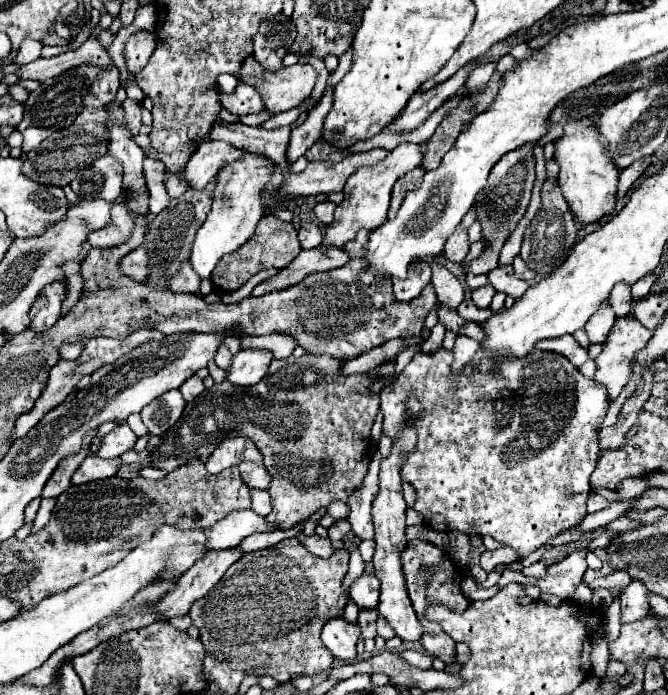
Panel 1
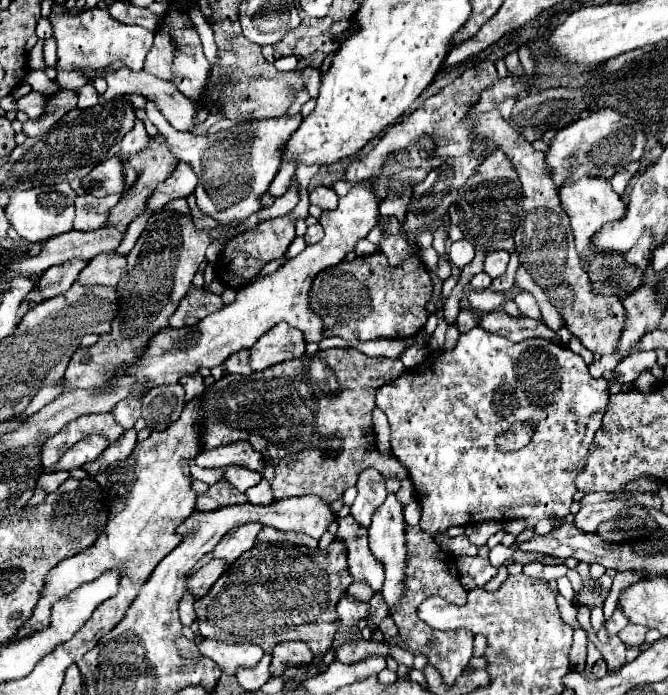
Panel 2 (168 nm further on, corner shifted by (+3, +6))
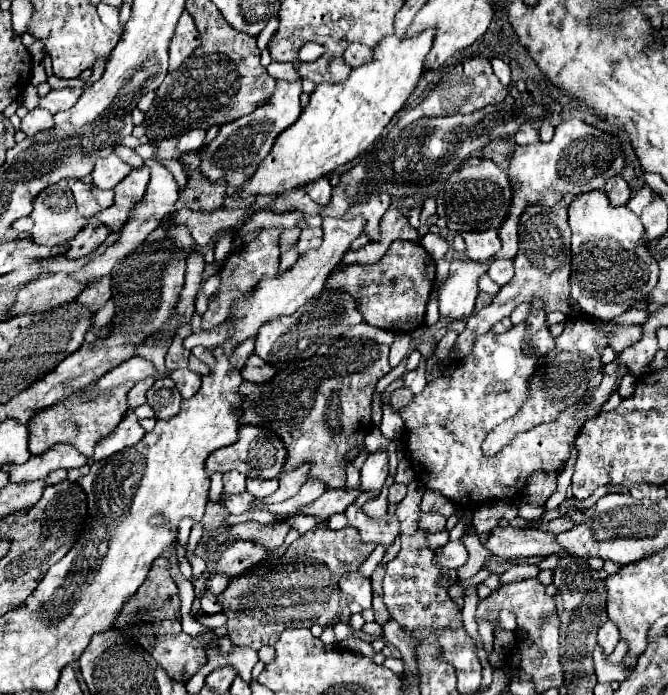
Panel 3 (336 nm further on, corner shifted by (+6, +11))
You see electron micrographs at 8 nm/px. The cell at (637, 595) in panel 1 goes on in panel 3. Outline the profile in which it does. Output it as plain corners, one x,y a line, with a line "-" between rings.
608,620
608,622
604,622
600,626
600,630
598,630
598,644
604,648
606,654
610,654
616,648
618,638
620,638
620,632
618,632
616,624
612,624
612,620

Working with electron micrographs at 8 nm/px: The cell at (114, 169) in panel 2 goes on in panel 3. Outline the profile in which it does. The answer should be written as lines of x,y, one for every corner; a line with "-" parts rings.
110,154
108,158
100,158
96,160
96,166
92,170
92,182
102,188
102,190
108,190
108,188
114,188
118,182
122,182
128,172
132,168
128,168
128,164
124,164
124,160
120,160
116,154

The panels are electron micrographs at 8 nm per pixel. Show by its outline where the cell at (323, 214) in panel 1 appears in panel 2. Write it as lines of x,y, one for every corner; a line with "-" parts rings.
315,187
311,191
311,205
321,207
323,211
333,211
337,209
337,195
331,187

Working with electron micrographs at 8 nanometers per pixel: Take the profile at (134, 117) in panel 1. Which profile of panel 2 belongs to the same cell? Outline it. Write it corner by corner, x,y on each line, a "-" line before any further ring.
137,119
137,121
135,121
135,129
129,131
129,133
123,137
123,141
121,141
121,155
125,155
127,159
133,157
133,155
139,153
141,149
145,149
145,145
149,143
149,139
151,139
151,137
147,135
145,125

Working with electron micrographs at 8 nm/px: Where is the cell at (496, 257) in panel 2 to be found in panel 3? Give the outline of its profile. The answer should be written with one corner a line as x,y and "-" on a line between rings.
494,228
486,230
486,232
464,232
462,238
466,242
468,256
476,262
492,260
496,256
496,252
500,250
500,238

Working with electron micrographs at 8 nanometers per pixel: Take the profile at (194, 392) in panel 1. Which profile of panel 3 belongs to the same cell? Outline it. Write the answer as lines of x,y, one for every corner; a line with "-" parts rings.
174,370
170,374
170,378
174,380
182,398
192,398
200,388
200,374
196,374
192,370

